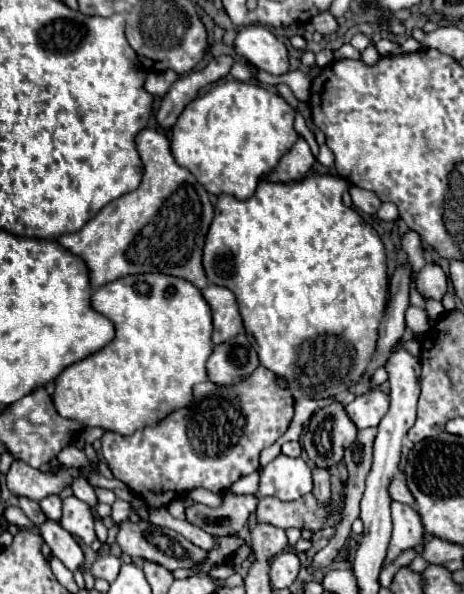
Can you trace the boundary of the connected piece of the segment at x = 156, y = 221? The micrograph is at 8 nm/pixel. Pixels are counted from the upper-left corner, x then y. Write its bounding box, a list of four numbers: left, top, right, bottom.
[58,128,214,290]

